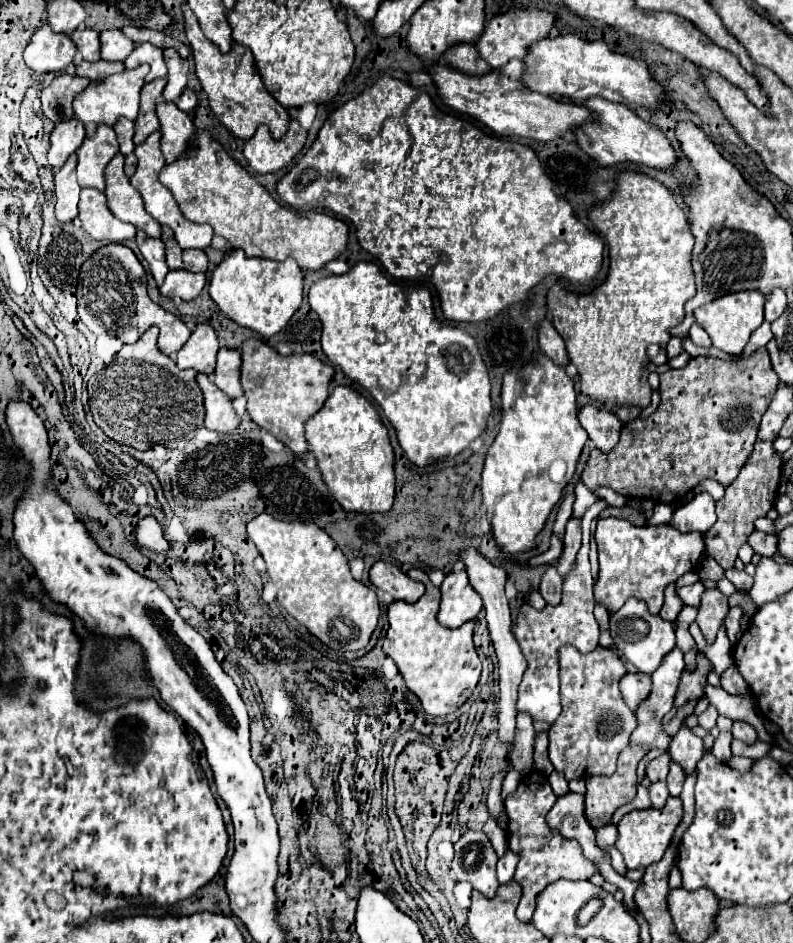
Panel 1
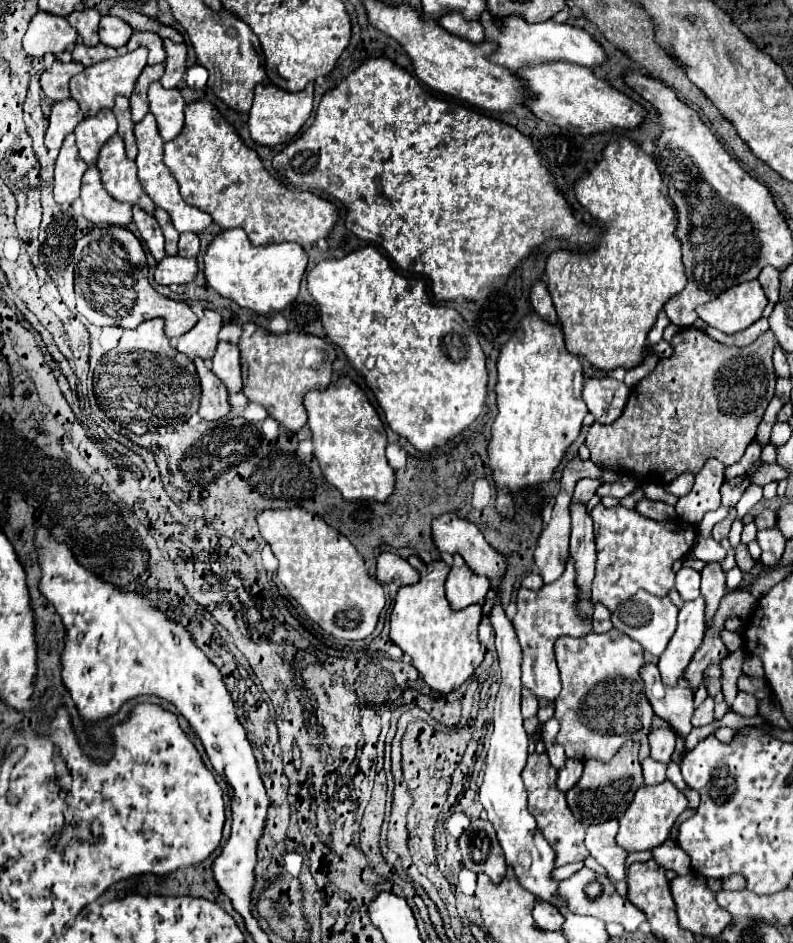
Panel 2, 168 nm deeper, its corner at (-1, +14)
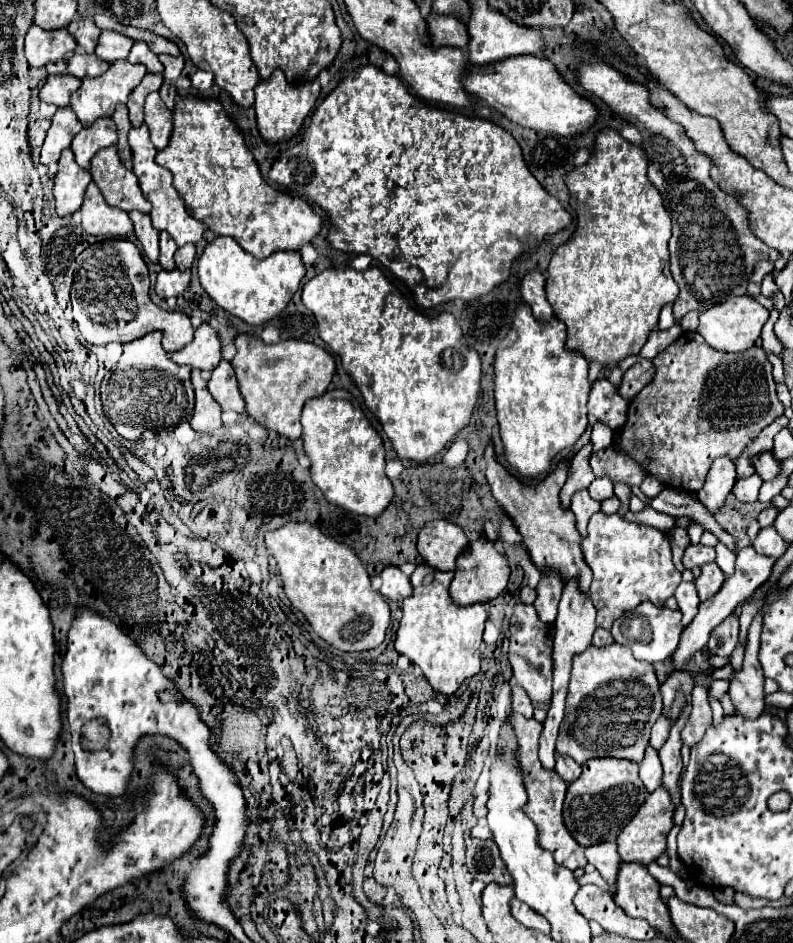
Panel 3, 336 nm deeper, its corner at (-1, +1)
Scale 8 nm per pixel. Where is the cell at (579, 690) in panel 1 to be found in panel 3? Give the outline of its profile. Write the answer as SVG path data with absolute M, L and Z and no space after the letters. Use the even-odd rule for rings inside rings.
M613 643L603 649L587 647L573 659L565 719L561 723L561 731L557 737L557 751L563 755L571 755L579 765L583 765L587 759L593 757L619 757L639 763L643 759L645 745L649 745L651 727L663 711L659 685L661 683L657 679L655 667L647 661L637 661L625 645Z

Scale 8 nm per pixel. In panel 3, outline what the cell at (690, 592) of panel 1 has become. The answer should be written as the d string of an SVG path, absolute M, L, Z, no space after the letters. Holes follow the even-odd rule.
M679 583L679 587L675 589L675 595L677 599L677 605L683 613L683 625L689 625L693 621L693 617L697 615L697 607L699 607L699 597L697 597L697 591L695 591L695 585L693 583Z

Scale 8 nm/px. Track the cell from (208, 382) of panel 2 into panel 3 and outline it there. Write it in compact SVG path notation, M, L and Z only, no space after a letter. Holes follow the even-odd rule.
M191 371L193 391L195 391L195 409L191 417L191 427L201 433L211 433L223 427L221 423L221 407L211 399L207 391L207 381L201 377L201 371Z

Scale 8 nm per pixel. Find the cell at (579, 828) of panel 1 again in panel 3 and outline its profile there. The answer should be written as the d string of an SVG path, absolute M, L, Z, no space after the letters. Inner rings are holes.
M555 755L555 771L561 775L561 779L565 783L571 783L579 777L581 773L581 765L575 763L575 759L567 759L565 755Z

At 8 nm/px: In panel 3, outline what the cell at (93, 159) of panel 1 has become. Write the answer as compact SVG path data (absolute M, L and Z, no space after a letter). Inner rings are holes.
M111 117L105 119L97 119L93 125L81 129L71 143L71 151L75 153L75 161L83 167L89 169L89 163L93 159L93 155L99 149L117 145L117 129Z

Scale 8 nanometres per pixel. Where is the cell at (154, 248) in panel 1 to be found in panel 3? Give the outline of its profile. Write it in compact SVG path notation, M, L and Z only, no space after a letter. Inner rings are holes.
M131 211L131 221L135 225L135 235L143 245L145 255L157 263L159 259L159 231L151 225L151 217L141 211Z

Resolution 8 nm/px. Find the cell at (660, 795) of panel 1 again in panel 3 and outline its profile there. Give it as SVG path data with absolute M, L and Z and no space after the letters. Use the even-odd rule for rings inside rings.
M647 747L645 749L645 757L643 761L639 763L639 777L641 781L645 783L647 791L655 791L661 783L661 775L663 775L663 767L661 767L661 761L657 757L657 751L655 747Z

